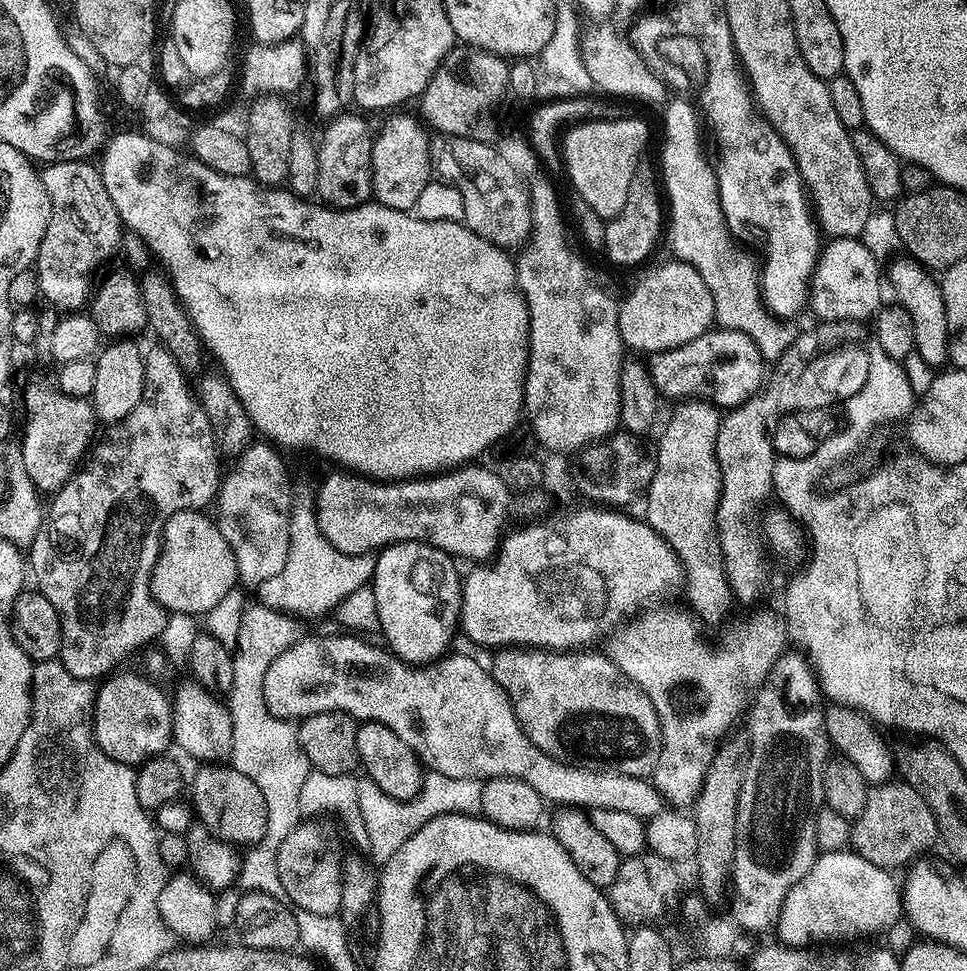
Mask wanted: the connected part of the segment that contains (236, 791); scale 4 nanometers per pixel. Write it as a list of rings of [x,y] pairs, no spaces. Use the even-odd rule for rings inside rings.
[[[200,766],[196,777],[191,777],[190,792],[195,815],[199,823],[214,834],[214,838],[244,850],[258,844],[266,834],[266,798],[262,798],[262,790],[246,778],[246,774],[231,766]]]

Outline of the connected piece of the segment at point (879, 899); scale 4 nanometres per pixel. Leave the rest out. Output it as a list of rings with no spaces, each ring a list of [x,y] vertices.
[[[852,850],[817,855],[811,870],[799,880],[794,890],[790,890],[790,894],[786,894],[786,902],[775,927],[775,931],[780,932],[779,943],[790,948],[803,948],[821,942],[848,942],[844,940],[872,936],[875,932],[887,933],[902,916],[902,888],[892,876],[895,875],[889,869],[874,866],[874,862],[866,862],[866,858],[856,855]]]

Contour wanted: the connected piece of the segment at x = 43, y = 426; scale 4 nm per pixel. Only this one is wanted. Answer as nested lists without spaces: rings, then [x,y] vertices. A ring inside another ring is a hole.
[[[36,382],[27,388],[24,394],[24,436],[20,438],[26,472],[36,489],[44,494],[59,491],[72,479],[91,447],[94,426],[98,424],[88,400],[72,398],[55,385],[48,384]]]

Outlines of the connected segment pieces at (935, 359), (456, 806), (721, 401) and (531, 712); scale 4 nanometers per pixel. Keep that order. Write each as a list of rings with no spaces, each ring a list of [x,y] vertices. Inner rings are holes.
[[[911,258],[896,260],[887,265],[886,280],[892,283],[895,303],[901,304],[910,313],[914,321],[915,355],[932,370],[940,370],[949,363],[948,359],[948,323],[946,322],[946,302],[942,298],[939,279],[924,265]]]
[[[429,771],[421,788],[420,798],[401,801],[390,798],[382,793],[376,783],[364,780],[359,783],[358,801],[360,801],[361,816],[366,822],[368,838],[370,839],[370,860],[373,865],[388,864],[390,858],[413,836],[418,830],[435,817],[447,813],[458,813],[464,816],[482,814],[482,784],[483,781],[466,778],[450,778],[449,775]]]
[[[717,327],[703,332],[694,338],[694,342],[686,342],[669,352],[651,353],[646,367],[665,401],[688,402],[699,398],[715,404],[717,409],[735,410],[757,395],[766,380],[764,356],[756,344],[759,343],[745,332]]]
[[[514,646],[495,653],[490,665],[492,677],[508,695],[522,730],[528,735],[530,742],[538,746],[538,750],[555,753],[558,750],[558,727],[563,723],[564,716],[568,716],[568,712],[592,712],[592,708],[596,708],[596,712],[616,712],[616,716],[628,716],[628,720],[636,720],[636,724],[640,724],[640,728],[644,728],[648,736],[660,738],[658,714],[648,695],[611,659],[607,660],[592,651],[596,650],[523,650]]]

